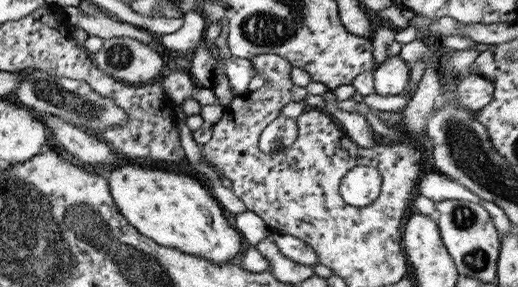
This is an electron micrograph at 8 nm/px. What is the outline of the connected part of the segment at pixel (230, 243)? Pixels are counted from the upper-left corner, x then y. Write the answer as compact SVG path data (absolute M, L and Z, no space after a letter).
M129 162L128 164L114 167L110 171L110 175L108 175L107 183L118 213L140 235L147 237L154 243L158 243L158 245L164 245L164 247L168 248L174 247L180 253L194 255L194 257L206 259L206 261L216 263L216 265L228 263L230 259L234 259L234 255L241 253L246 246L242 236L222 216L223 208L214 199L213 195L209 195L204 187L190 176L169 172L164 169L147 169Z

